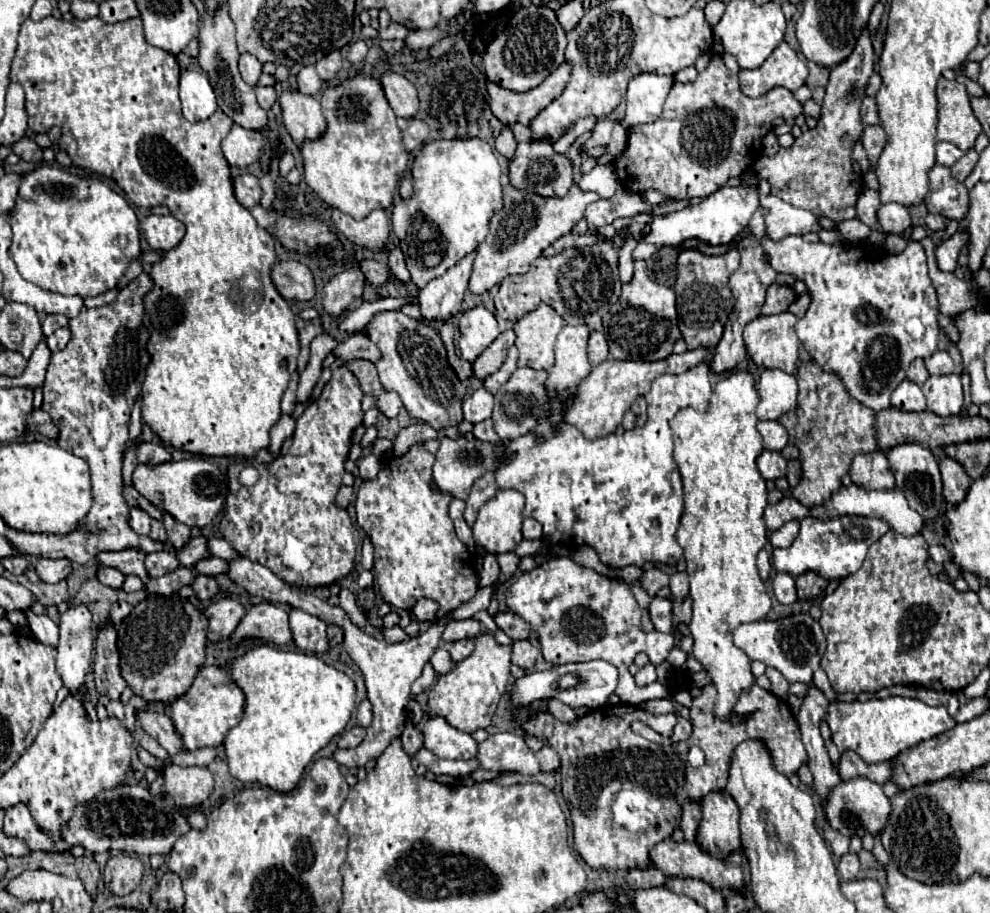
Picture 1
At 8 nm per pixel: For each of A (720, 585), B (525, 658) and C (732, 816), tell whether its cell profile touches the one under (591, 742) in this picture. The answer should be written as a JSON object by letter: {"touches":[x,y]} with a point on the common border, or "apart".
{"A":{"touches":[732,708]},"B":"apart","C":{"touches":[712,792]}}

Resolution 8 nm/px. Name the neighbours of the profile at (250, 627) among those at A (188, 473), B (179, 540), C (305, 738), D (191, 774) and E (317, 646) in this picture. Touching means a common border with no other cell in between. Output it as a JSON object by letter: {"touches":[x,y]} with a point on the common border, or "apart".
{"A":"apart","B":"apart","C":{"touches":[272,644]},"D":"apart","E":{"touches":[290,627]}}

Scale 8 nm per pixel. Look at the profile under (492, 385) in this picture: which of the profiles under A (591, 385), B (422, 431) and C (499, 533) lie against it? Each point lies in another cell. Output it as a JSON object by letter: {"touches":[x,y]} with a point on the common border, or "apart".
{"A":"apart","B":"apart","C":"apart"}

